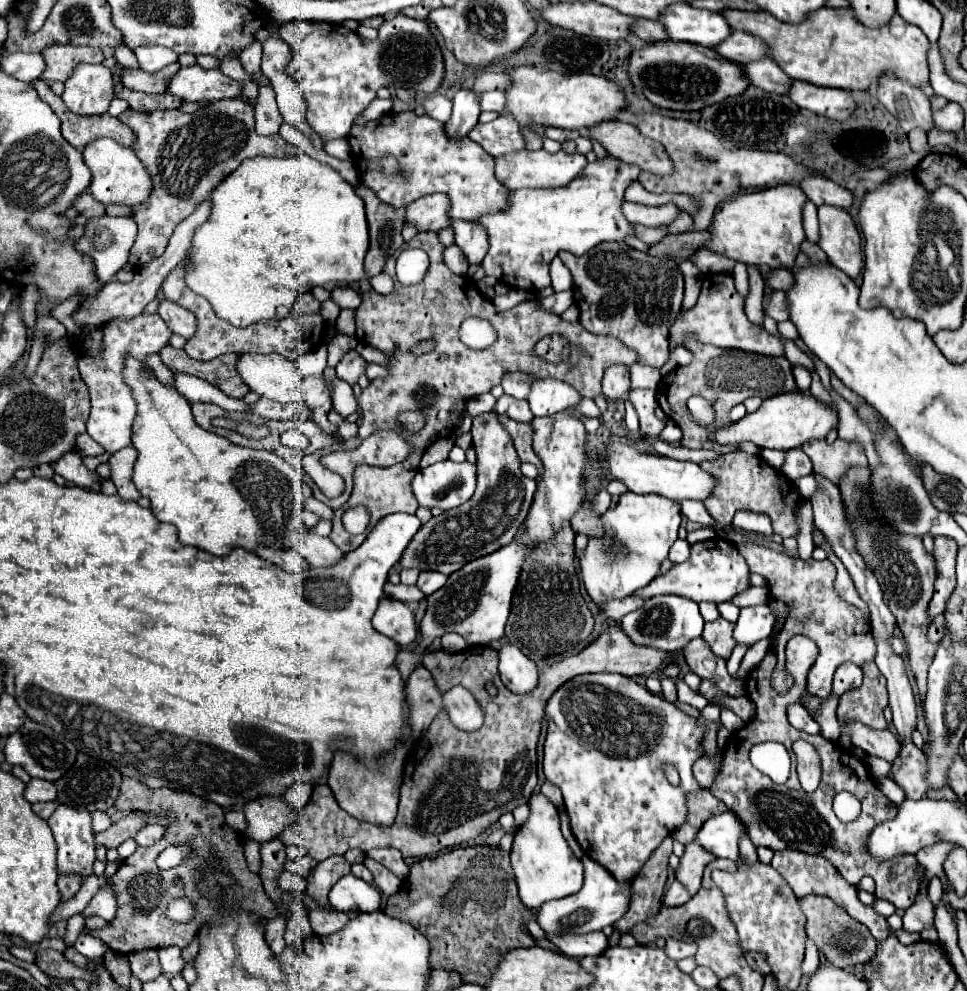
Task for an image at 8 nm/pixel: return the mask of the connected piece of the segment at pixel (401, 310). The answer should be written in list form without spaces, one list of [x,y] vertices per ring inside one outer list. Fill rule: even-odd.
[[[420,232],[410,242],[404,242],[395,254],[388,258],[384,272],[394,276],[396,258],[408,248],[426,250],[426,254],[430,256],[432,264],[424,280],[414,286],[402,286],[400,282],[394,282],[392,292],[396,294],[384,296],[374,290],[364,292],[362,304],[356,308],[356,338],[364,338],[372,348],[388,356],[388,364],[386,364],[388,374],[384,378],[374,378],[370,386],[364,388],[362,394],[358,396],[360,412],[368,414],[372,428],[380,428],[380,426],[392,428],[394,426],[392,420],[396,420],[398,414],[408,412],[408,410],[422,410],[422,406],[426,414],[424,428],[416,432],[416,436],[408,436],[414,444],[414,452],[408,456],[406,462],[398,466],[390,466],[390,468],[358,466],[354,470],[354,490],[344,508],[364,504],[372,514],[372,520],[370,520],[372,528],[378,524],[380,518],[392,512],[414,514],[418,510],[418,502],[410,488],[410,482],[415,475],[404,474],[414,474],[418,470],[418,462],[424,450],[432,446],[432,442],[436,442],[438,438],[446,436],[452,424],[454,408],[460,400],[464,398],[468,400],[468,398],[480,396],[482,392],[490,392],[496,384],[500,384],[504,374],[510,374],[516,370],[534,372],[538,378],[554,378],[554,380],[568,382],[572,388],[578,390],[580,396],[594,398],[596,394],[600,394],[600,380],[606,368],[610,368],[612,364],[630,366],[630,364],[636,364],[638,360],[636,352],[626,348],[620,340],[612,336],[592,334],[584,330],[578,322],[574,324],[564,322],[554,312],[542,308],[536,300],[520,302],[518,306],[506,312],[496,312],[494,304],[478,292],[476,282],[472,278],[456,276],[444,266],[442,262],[444,246],[438,242],[438,236],[434,232]],[[470,316],[490,318],[492,326],[498,328],[498,340],[490,348],[472,350],[460,342],[458,328]],[[550,334],[560,334],[570,340],[572,356],[568,358],[568,362],[552,366],[538,356],[534,358],[532,348],[536,340]],[[422,338],[434,338],[436,350],[424,356],[410,354],[410,346],[420,342]],[[356,478],[364,478],[364,480],[356,480]]]

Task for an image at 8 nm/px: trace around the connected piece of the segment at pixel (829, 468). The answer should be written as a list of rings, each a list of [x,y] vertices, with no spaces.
[[[836,438],[832,444],[828,444],[826,440],[808,440],[806,444],[802,444],[802,450],[810,456],[814,464],[814,474],[832,480],[834,484],[840,484],[848,468],[858,464],[868,466],[860,442],[850,442],[842,438]]]

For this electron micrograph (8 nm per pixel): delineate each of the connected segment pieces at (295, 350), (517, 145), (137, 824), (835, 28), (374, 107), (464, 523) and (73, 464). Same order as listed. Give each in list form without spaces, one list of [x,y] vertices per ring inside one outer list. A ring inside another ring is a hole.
[[[180,262],[168,276],[168,280],[164,280],[162,284],[162,292],[166,296],[166,300],[176,302],[178,306],[184,306],[186,310],[194,312],[198,318],[198,332],[194,334],[194,338],[190,338],[186,342],[184,352],[194,358],[194,360],[212,360],[220,354],[226,352],[260,352],[260,354],[270,354],[276,352],[288,360],[298,362],[302,354],[316,350],[318,344],[326,342],[328,336],[328,324],[320,314],[320,302],[308,292],[302,294],[294,306],[294,310],[282,318],[282,320],[262,320],[256,324],[250,324],[248,328],[232,328],[230,324],[224,324],[224,320],[214,316],[212,306],[208,304],[208,300],[196,296],[194,292],[190,292],[184,284],[184,262]]]
[[[504,114],[488,124],[476,124],[468,138],[478,142],[490,156],[502,156],[524,148],[524,138],[520,134],[518,122]]]
[[[136,812],[128,814],[126,818],[114,822],[110,828],[106,828],[104,832],[96,834],[96,846],[104,846],[104,848],[118,848],[124,840],[132,838],[140,828],[144,826],[144,818],[138,816]]]
[[[820,8],[808,14],[798,24],[776,20],[768,12],[720,12],[732,30],[742,30],[758,36],[768,46],[772,58],[790,78],[812,82],[816,86],[832,86],[844,90],[870,90],[884,70],[894,70],[898,78],[920,86],[928,82],[928,38],[908,24],[902,16],[894,14],[882,28],[868,28],[860,24],[850,8]]]
[[[376,98],[372,104],[370,104],[370,108],[356,120],[356,124],[364,124],[364,122],[368,122],[368,120],[374,120],[374,118],[380,118],[380,116],[384,116],[384,114],[388,114],[392,110],[392,100],[380,100],[380,98]]]
[[[488,412],[474,418],[472,438],[472,446],[478,456],[476,492],[460,508],[452,508],[442,512],[440,516],[432,516],[430,522],[416,532],[410,546],[402,554],[400,568],[436,570],[450,576],[466,562],[496,552],[498,548],[512,542],[518,528],[526,520],[536,482],[520,472],[520,458],[516,454],[512,436],[504,432],[498,416],[494,412]]]
[[[66,452],[60,460],[56,460],[56,464],[52,464],[52,468],[66,482],[70,482],[74,486],[80,486],[80,488],[88,488],[92,482],[100,482],[98,474],[90,472],[84,466],[84,462],[82,462],[78,452]]]

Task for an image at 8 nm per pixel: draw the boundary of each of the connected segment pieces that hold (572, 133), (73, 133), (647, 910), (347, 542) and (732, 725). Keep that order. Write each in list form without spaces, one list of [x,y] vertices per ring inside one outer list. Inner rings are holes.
[[[546,128],[544,134],[548,138],[552,138],[552,140],[556,140],[556,142],[566,142],[570,138],[578,138],[580,136],[578,130],[560,130],[560,128]]]
[[[32,80],[32,86],[44,102],[50,102],[50,108],[62,120],[62,136],[74,148],[82,150],[88,142],[96,140],[96,138],[102,138],[102,136],[108,136],[108,138],[116,140],[118,144],[124,144],[124,146],[132,148],[134,134],[118,118],[112,118],[110,114],[104,114],[104,116],[76,116],[74,112],[68,112],[62,98],[56,96],[44,80]]]
[[[666,836],[664,842],[652,852],[640,874],[632,882],[632,898],[628,912],[614,924],[620,934],[630,932],[636,924],[656,916],[662,906],[664,884],[668,878],[668,858],[672,854],[672,838]]]
[[[344,508],[334,510],[334,518],[332,518],[334,528],[332,528],[332,532],[330,532],[330,540],[332,540],[332,542],[346,554],[346,552],[358,548],[358,546],[366,540],[366,534],[362,534],[362,536],[352,536],[352,534],[348,534],[348,532],[344,530],[342,522],[340,522],[342,514],[344,514]]]
[[[722,708],[720,722],[722,722],[722,726],[724,726],[726,730],[730,730],[730,732],[736,732],[736,730],[740,730],[740,728],[746,724],[746,722],[744,722],[742,718],[738,718],[730,708]]]

